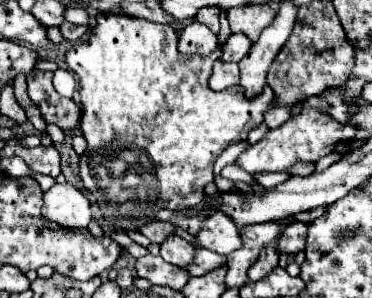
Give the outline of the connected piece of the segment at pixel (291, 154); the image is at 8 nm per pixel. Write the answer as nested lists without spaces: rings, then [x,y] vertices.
[[[304,108],[296,116],[292,116],[288,122],[284,122],[280,128],[268,130],[262,140],[258,140],[254,146],[248,146],[244,154],[238,156],[238,166],[242,166],[246,172],[286,172],[294,162],[318,162],[318,158],[330,154],[338,144],[348,144],[354,140],[356,128],[352,124],[342,124],[334,120],[330,114],[316,110],[316,108]]]

